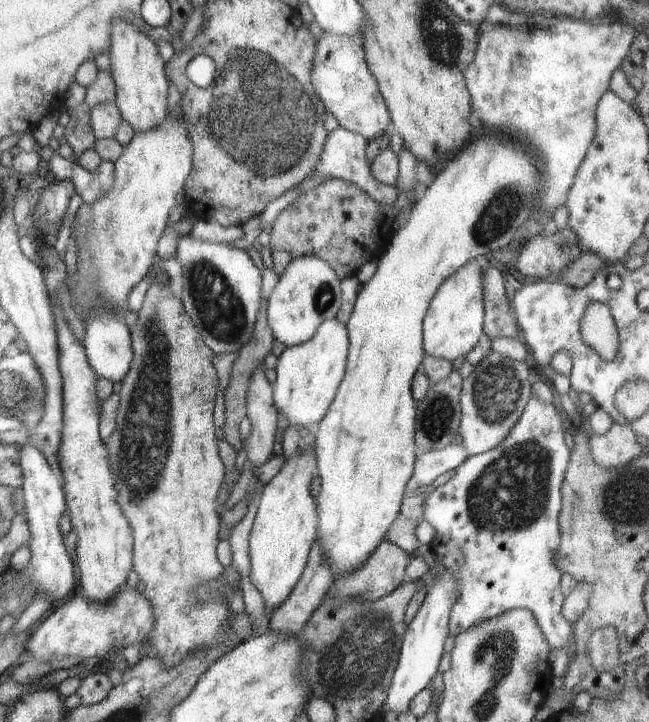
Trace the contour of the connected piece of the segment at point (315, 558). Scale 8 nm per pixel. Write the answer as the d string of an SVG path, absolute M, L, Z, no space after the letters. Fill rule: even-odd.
M317 542L310 550L309 558L302 576L298 580L293 592L288 599L279 607L268 615L270 621L270 631L274 633L283 633L290 637L297 636L311 618L312 614L320 607L325 600L326 593L330 590L330 586L334 584L334 574L329 565L323 560L323 555L319 550Z

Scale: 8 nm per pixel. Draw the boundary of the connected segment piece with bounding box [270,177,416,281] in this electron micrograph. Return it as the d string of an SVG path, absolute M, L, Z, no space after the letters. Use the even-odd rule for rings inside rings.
M333 177L327 178L284 208L276 218L270 240L270 254L274 262L272 269L280 277L292 260L300 256L314 256L324 260L340 281L356 276L365 263L377 261L388 249L396 234L397 216L404 207L416 202L414 194L399 194L392 206L378 205L357 185Z

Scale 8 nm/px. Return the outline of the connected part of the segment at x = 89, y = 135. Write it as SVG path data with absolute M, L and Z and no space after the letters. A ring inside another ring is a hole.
M87 101L70 111L68 108L65 110L69 114L69 122L65 127L64 136L74 151L74 163L78 162L86 150L94 149L95 146L96 138L91 128L91 110Z

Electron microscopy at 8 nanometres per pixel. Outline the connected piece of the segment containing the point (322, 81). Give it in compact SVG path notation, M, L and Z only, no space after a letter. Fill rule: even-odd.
M324 31L315 50L311 82L325 111L338 120L341 128L359 133L367 141L389 133L391 117L377 81L366 65L362 46L351 39Z

